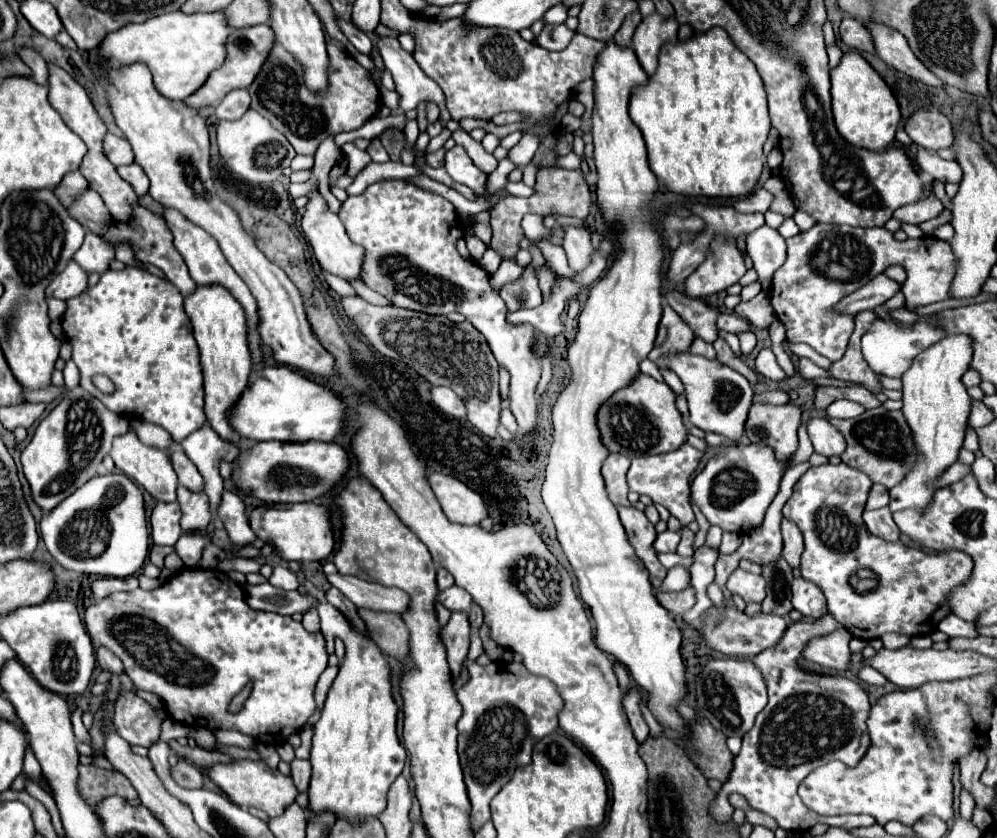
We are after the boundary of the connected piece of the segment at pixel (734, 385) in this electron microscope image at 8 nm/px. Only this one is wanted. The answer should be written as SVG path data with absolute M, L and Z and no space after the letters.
M669 352L661 360L663 366L673 370L681 378L691 412L691 422L697 428L705 432L717 432L729 440L739 440L743 436L747 412L751 408L753 398L753 386L745 376L721 364L719 360L709 360L691 352Z

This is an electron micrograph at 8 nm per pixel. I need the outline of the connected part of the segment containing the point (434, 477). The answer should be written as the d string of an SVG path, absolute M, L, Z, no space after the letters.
M435 472L429 476L429 486L433 488L445 516L455 524L479 524L487 518L485 500L457 478Z

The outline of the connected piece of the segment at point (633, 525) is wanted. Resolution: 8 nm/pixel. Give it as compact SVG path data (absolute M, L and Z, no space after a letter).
M633 506L631 508L619 508L619 516L621 516L621 522L623 522L625 532L629 536L629 542L635 548L635 554L641 558L641 562L645 564L649 574L659 578L659 580L665 580L667 570L657 560L657 552L653 548L653 542L657 538L655 526L647 520L647 516L643 512L639 512Z

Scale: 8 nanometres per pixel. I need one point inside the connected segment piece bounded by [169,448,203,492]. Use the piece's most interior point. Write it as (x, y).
(188, 476)

